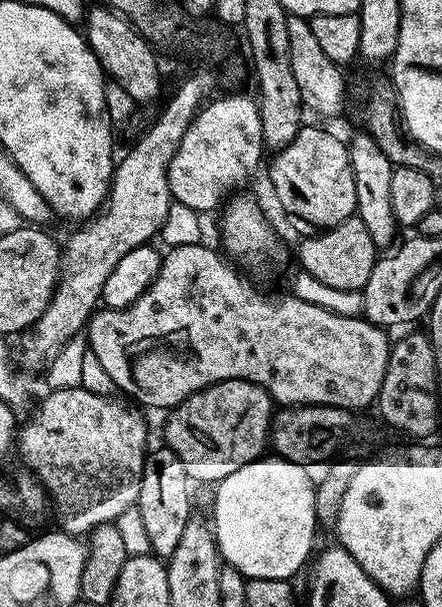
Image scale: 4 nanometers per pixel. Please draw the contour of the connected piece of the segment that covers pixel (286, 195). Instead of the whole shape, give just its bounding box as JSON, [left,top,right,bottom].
[268,126,357,237]

